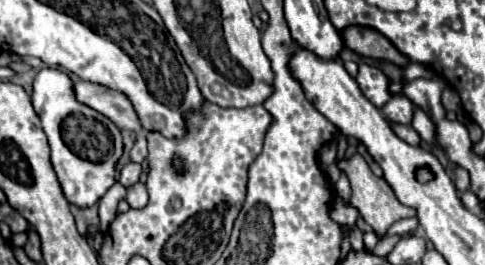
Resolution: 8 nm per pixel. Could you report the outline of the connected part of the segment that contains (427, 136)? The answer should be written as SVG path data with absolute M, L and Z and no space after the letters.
M415 106L415 116L413 116L413 128L417 130L417 134L421 136L421 140L425 140L425 142L437 142L435 140L435 124L431 122L431 118L421 110L421 108L417 108Z

